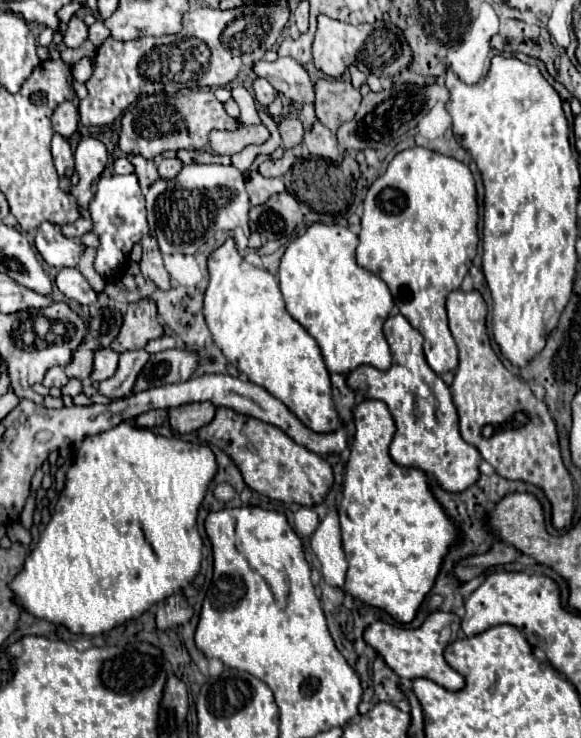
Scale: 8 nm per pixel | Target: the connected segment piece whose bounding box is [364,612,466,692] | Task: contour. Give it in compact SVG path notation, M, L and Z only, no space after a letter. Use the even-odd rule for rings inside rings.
M434 612L426 618L426 622L416 628L402 628L402 626L392 626L386 624L382 620L374 622L372 626L366 628L364 632L364 640L386 660L386 664L404 680L416 680L416 678L428 678L440 686L444 686L446 690L462 690L466 686L464 678L452 670L446 660L444 660L444 646L438 644L438 634L444 626L448 626L450 622L458 622L456 614L446 614L446 612Z

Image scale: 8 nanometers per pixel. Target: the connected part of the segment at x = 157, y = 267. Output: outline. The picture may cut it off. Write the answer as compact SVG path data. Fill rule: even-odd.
M144 236L142 240L142 260L140 260L140 270L144 278L150 278L160 290L170 290L170 276L164 270L164 262L162 262L162 254L158 250L158 244L154 242L152 236Z

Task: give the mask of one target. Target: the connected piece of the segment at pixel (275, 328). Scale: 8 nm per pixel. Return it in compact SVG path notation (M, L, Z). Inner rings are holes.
M228 238L218 250L212 252L212 256L208 258L208 272L210 272L210 284L204 296L204 316L210 334L216 346L224 352L226 360L238 366L238 370L246 374L250 382L266 388L274 398L284 402L290 408L290 412L310 430L320 434L336 432L340 426L340 418L332 402L330 374L326 370L324 358L320 354L316 340L286 312L276 278L270 272L248 264L238 254L232 238Z

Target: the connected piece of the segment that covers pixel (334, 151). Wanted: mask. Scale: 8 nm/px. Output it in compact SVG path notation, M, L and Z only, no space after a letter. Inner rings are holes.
M316 122L310 132L304 132L304 146L314 156L328 158L328 160L334 160L334 162L342 160L340 150L338 150L338 142L336 142L336 134L332 134L320 122Z

